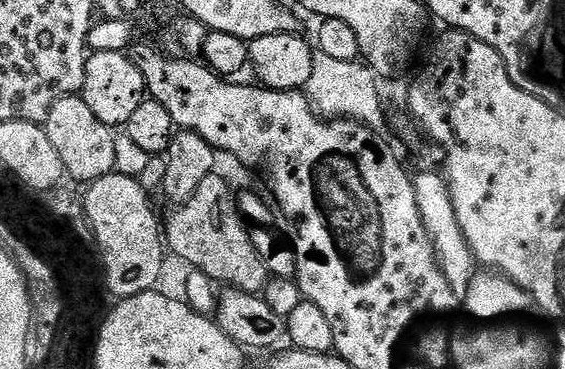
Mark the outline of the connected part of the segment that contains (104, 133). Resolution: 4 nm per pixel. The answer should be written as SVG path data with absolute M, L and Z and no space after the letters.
M80 94L68 95L55 105L51 105L51 113L47 113L44 124L51 146L59 153L59 161L63 161L66 176L77 183L88 185L99 181L99 177L107 177L115 172L114 128L108 127L95 113L91 113L87 101Z

